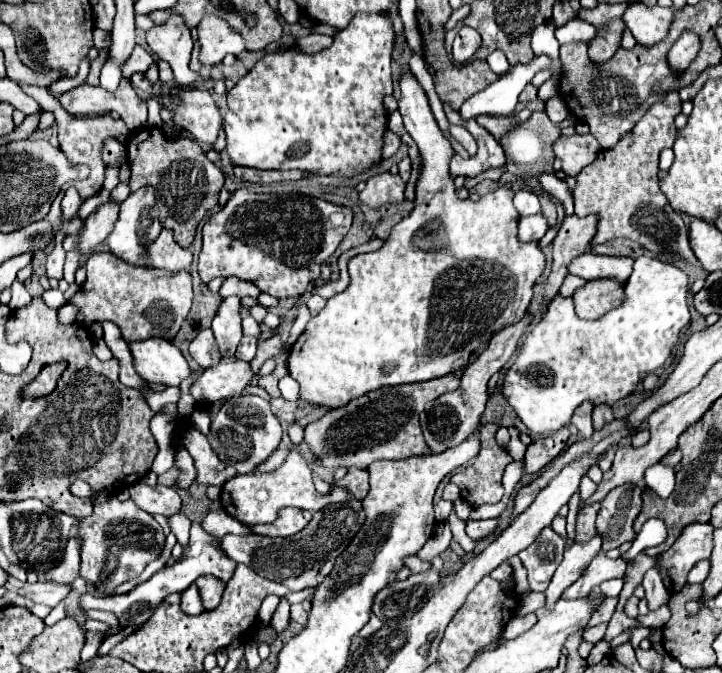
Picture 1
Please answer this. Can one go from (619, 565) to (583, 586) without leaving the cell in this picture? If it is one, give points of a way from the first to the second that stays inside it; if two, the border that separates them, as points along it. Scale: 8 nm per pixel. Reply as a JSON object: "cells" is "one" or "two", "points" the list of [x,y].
{"cells":"one","points":[[601,576]]}

